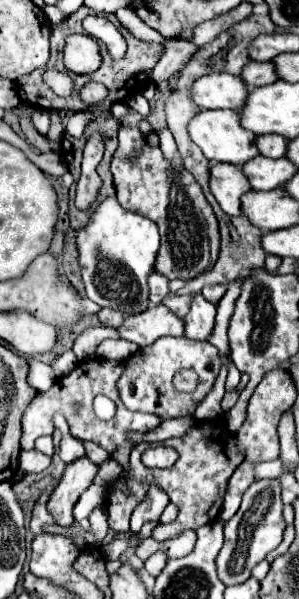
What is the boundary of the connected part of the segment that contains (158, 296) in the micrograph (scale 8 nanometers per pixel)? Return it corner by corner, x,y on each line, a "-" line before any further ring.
153,272
151,276
149,276
149,300
153,302
153,304
159,304
167,294
169,294
169,280
163,276
163,274
159,274
159,272

